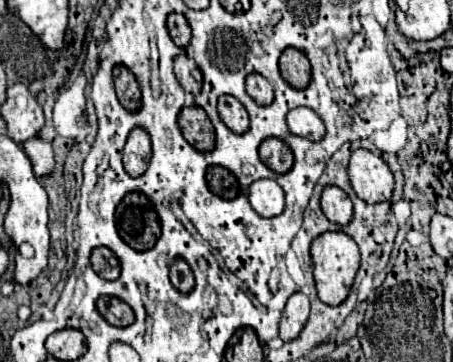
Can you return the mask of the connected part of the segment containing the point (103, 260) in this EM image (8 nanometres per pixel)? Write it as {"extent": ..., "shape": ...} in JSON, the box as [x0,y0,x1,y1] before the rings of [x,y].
{"extent":[91,247,119,281],"shape":[[[97,247],[91,253],[91,265],[95,269],[95,273],[107,281],[115,281],[119,277],[119,259],[115,257],[113,251],[109,251],[107,247]]]}

